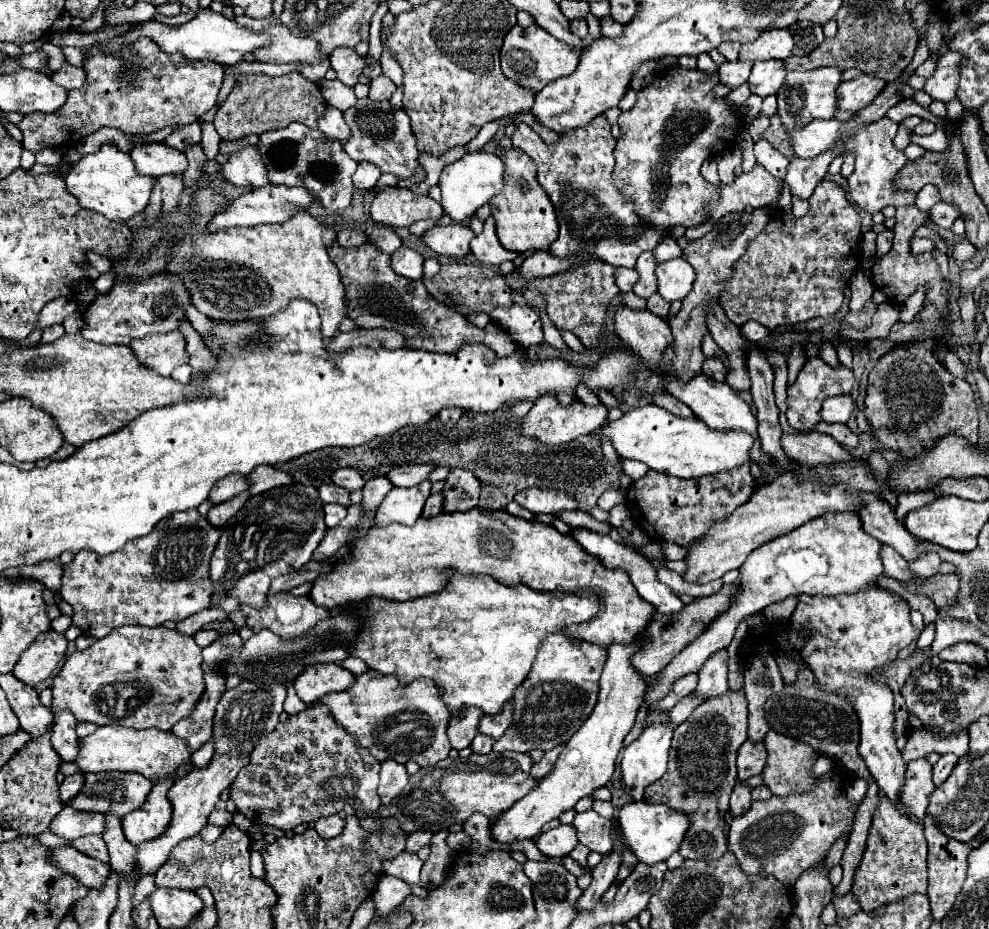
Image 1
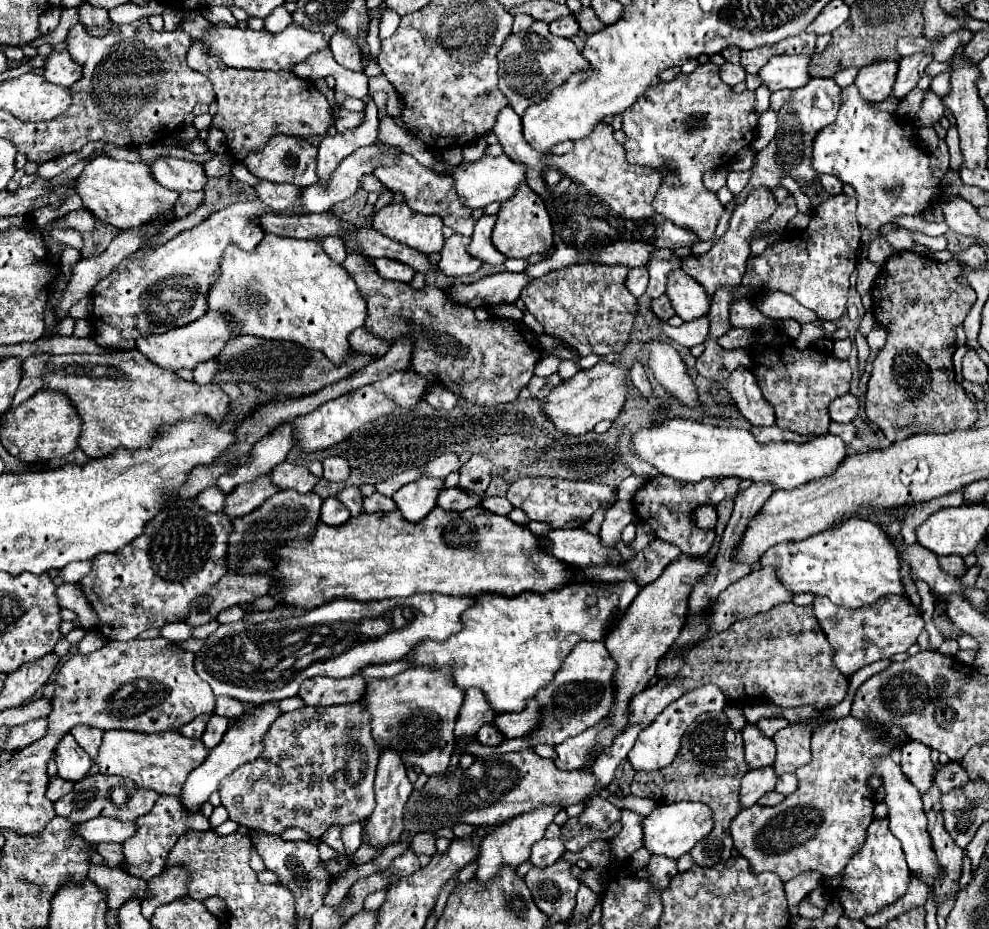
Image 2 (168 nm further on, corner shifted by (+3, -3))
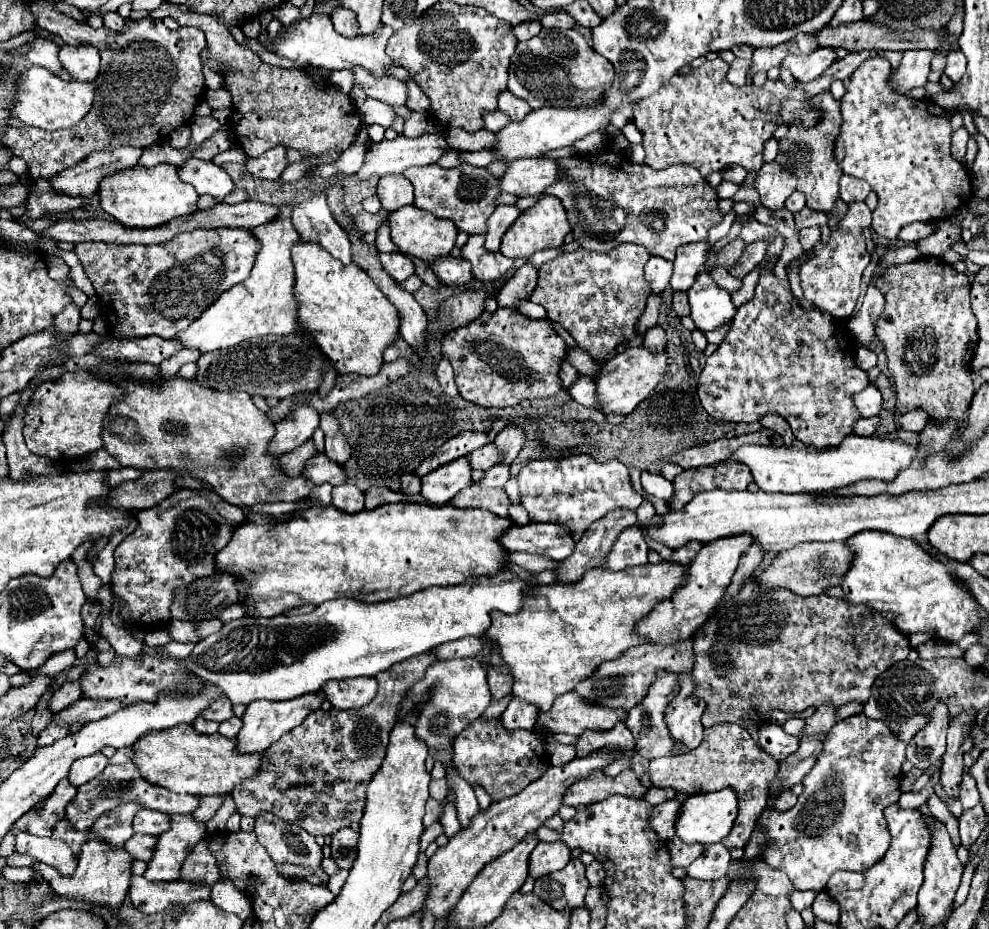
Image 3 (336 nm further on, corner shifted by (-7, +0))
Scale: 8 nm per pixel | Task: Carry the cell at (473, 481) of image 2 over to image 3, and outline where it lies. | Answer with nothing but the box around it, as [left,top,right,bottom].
[495,425,525,465]

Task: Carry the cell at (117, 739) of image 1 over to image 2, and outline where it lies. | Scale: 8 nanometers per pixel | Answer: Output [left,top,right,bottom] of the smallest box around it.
[95,730,209,796]

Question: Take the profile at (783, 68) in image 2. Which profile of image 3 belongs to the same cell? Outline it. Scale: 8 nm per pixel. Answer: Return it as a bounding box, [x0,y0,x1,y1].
[781,47,837,83]

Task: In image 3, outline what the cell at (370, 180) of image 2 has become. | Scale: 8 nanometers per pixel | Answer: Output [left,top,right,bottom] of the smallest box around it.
[377,175,413,213]

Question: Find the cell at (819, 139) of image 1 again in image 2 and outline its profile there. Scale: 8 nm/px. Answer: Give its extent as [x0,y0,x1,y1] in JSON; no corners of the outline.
[813,84,943,230]

